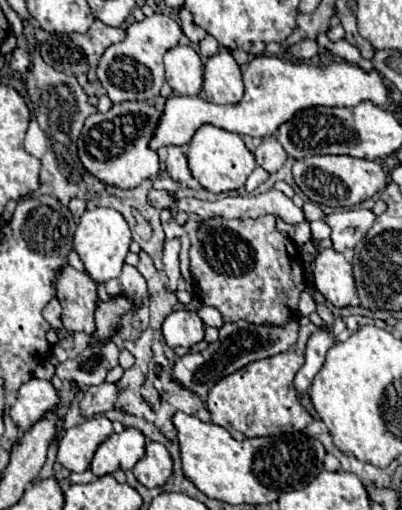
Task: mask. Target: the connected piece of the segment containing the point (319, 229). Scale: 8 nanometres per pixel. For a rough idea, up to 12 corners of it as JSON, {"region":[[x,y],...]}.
{"region":[[325,220],[311,222],[315,240],[329,238],[329,224]]}

